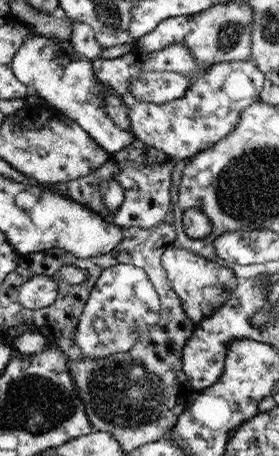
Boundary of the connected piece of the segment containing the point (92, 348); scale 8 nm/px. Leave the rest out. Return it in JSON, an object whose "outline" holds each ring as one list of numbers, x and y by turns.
{"outline":[[120,262,103,270,97,282,90,288,89,298,82,308,78,326,76,326,74,341,76,347,80,347,82,353,92,359,124,353,131,350,131,347,138,342,141,332,155,326,159,319,160,295,151,284,146,270]]}

